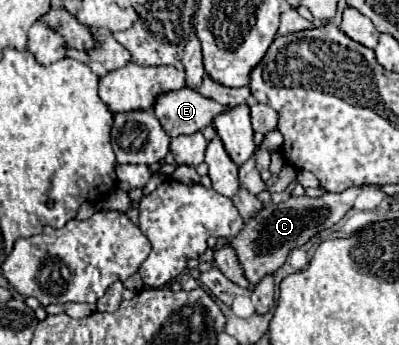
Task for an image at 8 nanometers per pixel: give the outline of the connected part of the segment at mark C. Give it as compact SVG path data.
M376 185L370 187L350 187L342 193L324 193L322 197L290 197L288 201L282 201L274 207L264 207L260 213L256 213L248 223L244 223L242 231L232 239L232 247L238 253L238 259L244 267L244 273L252 285L260 283L260 277L276 273L288 253L296 247L302 247L308 243L314 235L318 235L322 229L330 229L336 225L348 209L352 209L354 199L362 189L376 189Z

